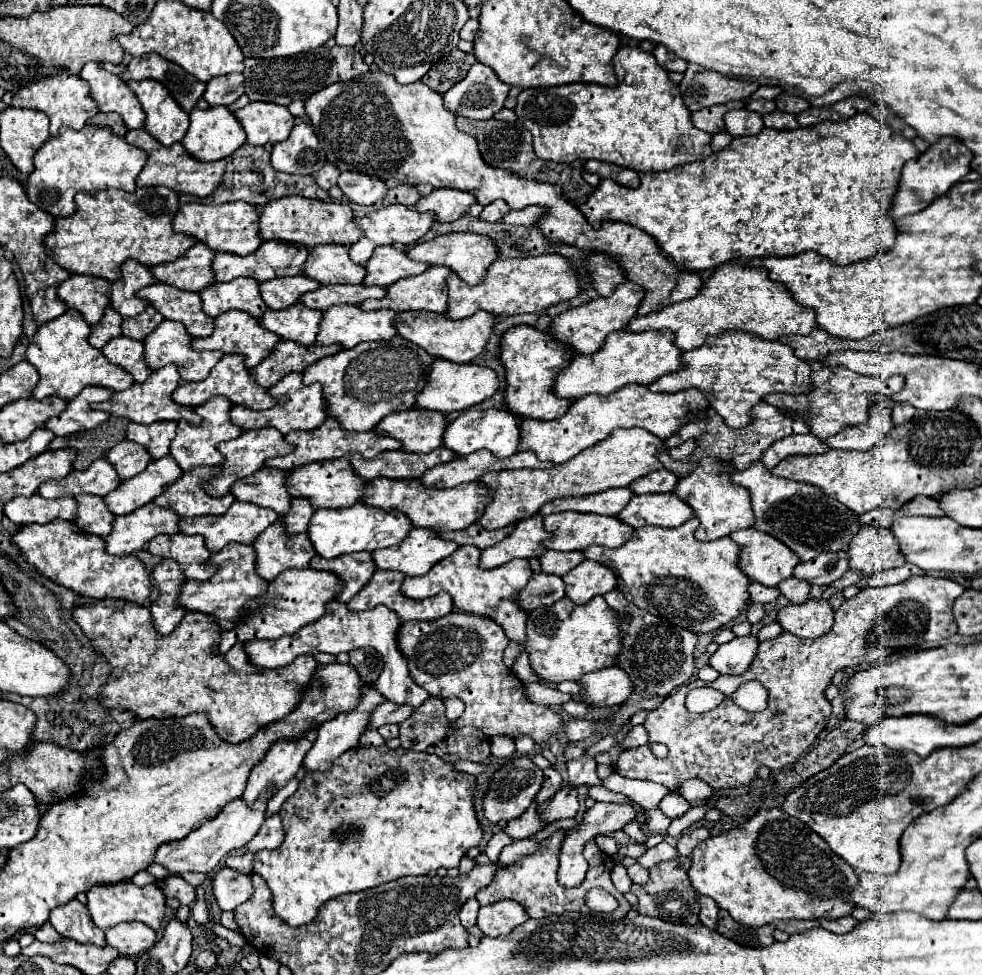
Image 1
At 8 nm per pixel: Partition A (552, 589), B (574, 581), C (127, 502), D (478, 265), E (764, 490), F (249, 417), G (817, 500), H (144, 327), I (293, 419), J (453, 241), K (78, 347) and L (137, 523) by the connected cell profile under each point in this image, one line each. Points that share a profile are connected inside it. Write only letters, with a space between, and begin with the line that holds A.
A
B
C
D J
E G
F I
H
K
L

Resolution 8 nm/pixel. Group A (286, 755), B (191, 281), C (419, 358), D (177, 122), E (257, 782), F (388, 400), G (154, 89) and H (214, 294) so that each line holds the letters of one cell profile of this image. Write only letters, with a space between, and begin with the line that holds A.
A E
B
C F
D G
H

